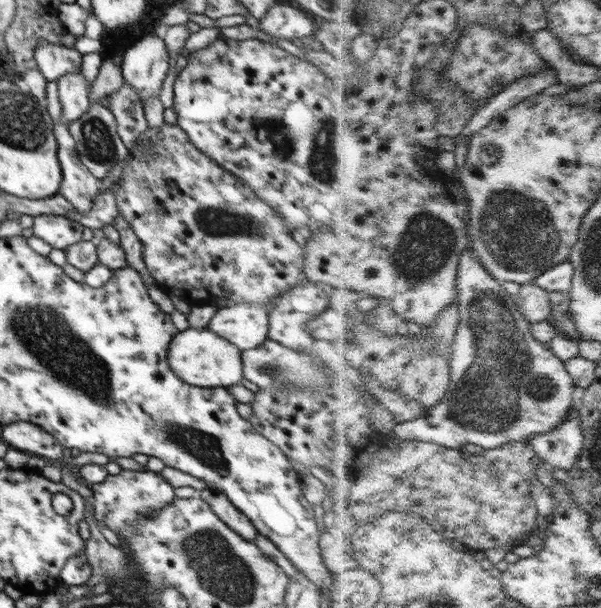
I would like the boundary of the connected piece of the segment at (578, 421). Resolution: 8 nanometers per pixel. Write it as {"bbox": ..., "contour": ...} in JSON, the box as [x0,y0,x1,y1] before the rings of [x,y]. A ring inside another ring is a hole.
{"bbox":[532,410,584,470],"contour":[[[574,410],[568,420],[554,428],[552,432],[540,434],[532,440],[536,452],[544,458],[551,470],[554,468],[576,468],[584,450],[584,420],[578,410]]]}

